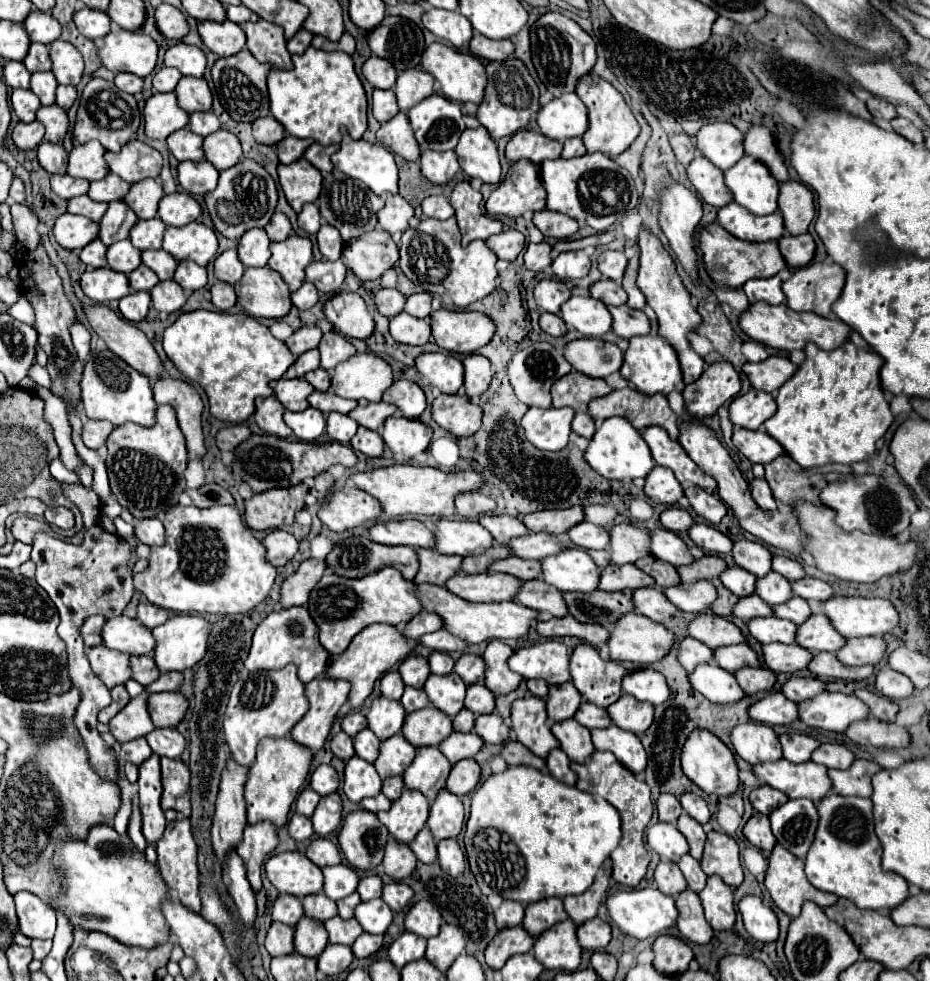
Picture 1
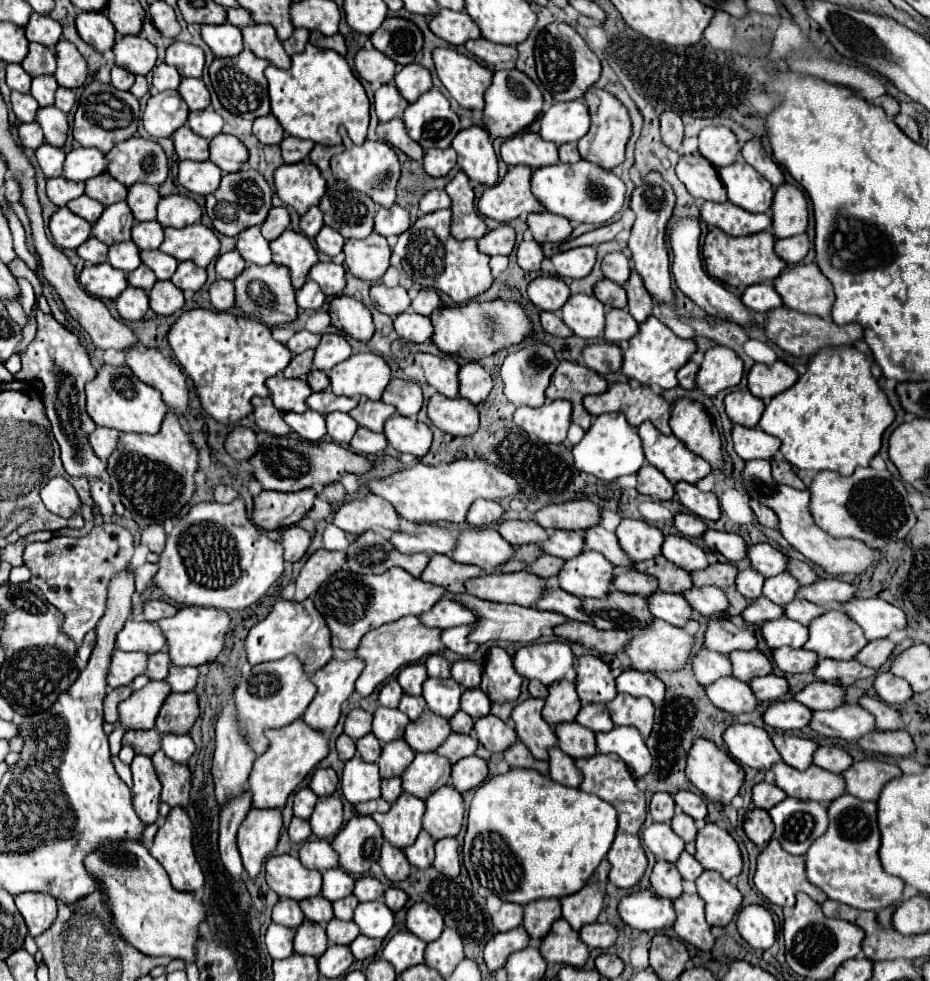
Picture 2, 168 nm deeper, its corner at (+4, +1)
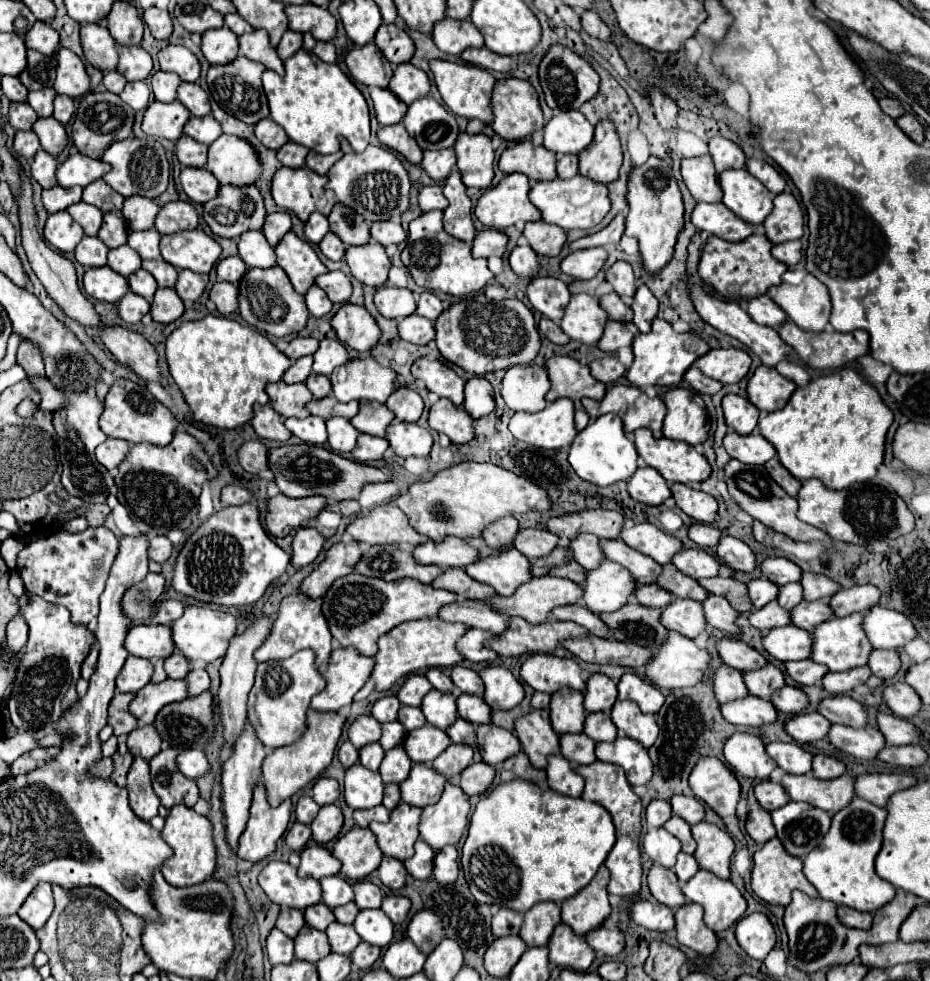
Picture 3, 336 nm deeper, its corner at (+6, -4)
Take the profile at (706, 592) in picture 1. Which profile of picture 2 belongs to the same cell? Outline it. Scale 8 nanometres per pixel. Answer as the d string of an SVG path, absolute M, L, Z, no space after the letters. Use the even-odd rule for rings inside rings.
M693 587L691 591L683 591L681 595L687 597L687 603L691 605L693 611L707 617L721 615L727 609L727 597L717 587L699 587L699 589Z

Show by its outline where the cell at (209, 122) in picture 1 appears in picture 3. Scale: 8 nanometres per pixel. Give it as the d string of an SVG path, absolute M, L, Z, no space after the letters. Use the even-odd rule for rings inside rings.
M209 114L209 116L203 116L203 118L197 118L197 116L191 116L183 128L183 132L187 136L191 136L193 140L201 142L201 144L211 144L215 142L219 136L221 136L221 124Z

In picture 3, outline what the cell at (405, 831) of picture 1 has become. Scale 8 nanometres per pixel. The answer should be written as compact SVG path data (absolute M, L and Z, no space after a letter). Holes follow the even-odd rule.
M401 802L393 812L387 824L371 822L371 830L377 838L377 844L385 856L397 860L407 860L413 856L413 844L419 838L419 816L421 808Z

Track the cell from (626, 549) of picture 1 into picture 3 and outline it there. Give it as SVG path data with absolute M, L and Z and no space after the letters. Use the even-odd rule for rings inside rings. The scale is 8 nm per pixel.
M635 524L631 528L623 528L621 540L641 554L651 556L659 564L669 564L671 558L683 550L683 542L679 538L659 530L653 524Z

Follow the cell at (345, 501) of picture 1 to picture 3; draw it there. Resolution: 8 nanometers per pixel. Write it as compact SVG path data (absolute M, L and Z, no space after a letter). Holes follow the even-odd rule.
M393 502L373 508L367 516L355 518L347 526L347 532L363 544L409 544L409 548L415 548L423 542L421 534Z

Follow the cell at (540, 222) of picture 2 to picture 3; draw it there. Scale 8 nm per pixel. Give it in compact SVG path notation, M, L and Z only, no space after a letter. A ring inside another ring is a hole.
M543 220L527 222L523 236L529 240L529 246L541 256L557 256L565 244L565 230Z

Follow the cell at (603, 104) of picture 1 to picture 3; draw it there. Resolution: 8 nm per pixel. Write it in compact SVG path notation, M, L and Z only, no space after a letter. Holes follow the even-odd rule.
M603 120L595 126L595 138L579 154L579 174L591 178L593 182L609 184L617 180L621 168L621 144L613 122Z

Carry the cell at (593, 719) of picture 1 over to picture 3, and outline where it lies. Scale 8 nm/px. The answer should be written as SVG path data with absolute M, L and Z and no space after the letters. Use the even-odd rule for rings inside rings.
M597 712L597 714L589 714L585 720L585 730L583 730L589 738L593 738L595 742L613 742L617 738L617 728L611 720L609 714L605 712Z

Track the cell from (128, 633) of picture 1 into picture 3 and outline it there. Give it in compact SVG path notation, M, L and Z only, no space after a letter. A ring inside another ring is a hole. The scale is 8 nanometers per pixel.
M141 624L133 626L127 632L125 648L139 658L167 658L173 654L175 644L169 632L169 626L153 626Z

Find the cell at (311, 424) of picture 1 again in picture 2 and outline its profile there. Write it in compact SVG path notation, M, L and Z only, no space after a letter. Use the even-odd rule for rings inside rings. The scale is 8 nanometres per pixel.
M311 409L307 413L285 413L285 423L307 441L319 441L327 433L325 415Z

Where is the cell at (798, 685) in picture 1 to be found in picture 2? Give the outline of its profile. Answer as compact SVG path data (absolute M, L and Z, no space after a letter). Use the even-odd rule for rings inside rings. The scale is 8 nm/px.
M813 681L807 687L803 687L795 695L795 699L813 711L833 709L845 701L845 691L841 685L833 685L827 681Z

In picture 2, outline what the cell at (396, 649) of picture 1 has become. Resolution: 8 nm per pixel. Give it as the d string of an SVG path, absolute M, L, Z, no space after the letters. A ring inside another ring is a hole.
M403 617L399 621L393 623L385 623L377 629L371 629L359 643L359 647L355 649L355 657L361 659L365 663L365 669L361 671L357 683L355 683L355 691L361 697L367 697L373 693L373 689L377 685L381 685L389 675L393 675L401 665L411 665L417 663L419 659L423 659L423 655L433 655L433 653L441 653L445 647L439 639L441 629L431 629L421 625L421 621L417 617Z

